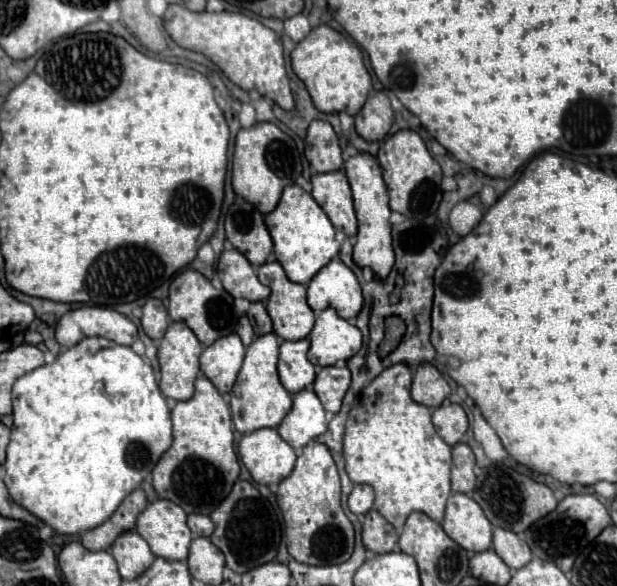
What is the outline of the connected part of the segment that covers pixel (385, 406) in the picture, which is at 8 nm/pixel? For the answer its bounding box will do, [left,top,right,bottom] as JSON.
[343,364,451,530]

